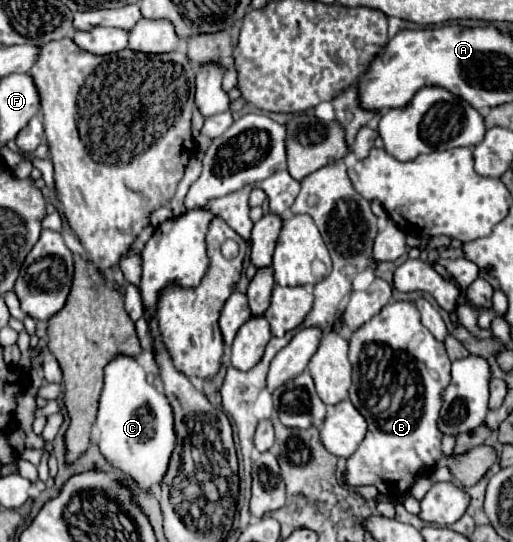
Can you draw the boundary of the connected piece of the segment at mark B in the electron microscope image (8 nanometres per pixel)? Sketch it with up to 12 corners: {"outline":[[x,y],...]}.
{"outline":[[395,301],[353,331],[367,437],[343,483],[407,493],[443,459],[445,345]]}

